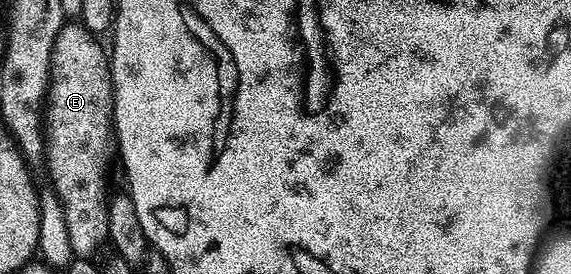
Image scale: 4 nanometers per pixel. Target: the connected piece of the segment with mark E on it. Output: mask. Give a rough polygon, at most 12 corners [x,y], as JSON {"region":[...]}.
{"region":[[73,20],[49,56],[43,163],[78,258],[109,242],[113,72]]}

